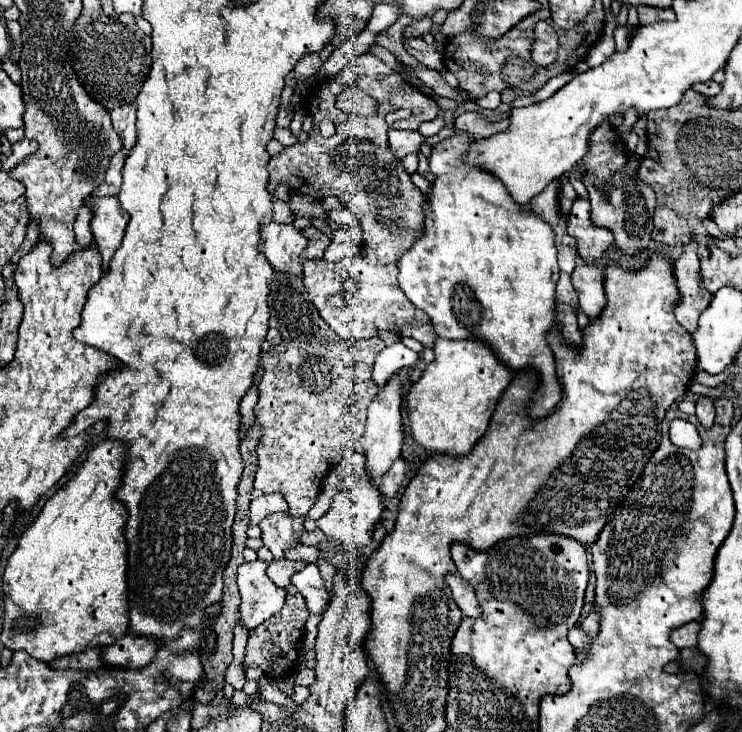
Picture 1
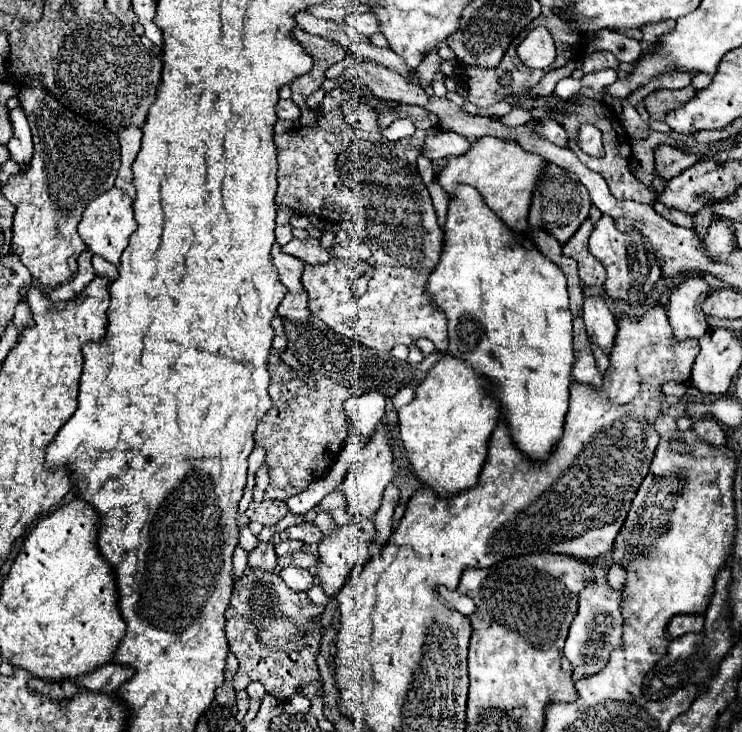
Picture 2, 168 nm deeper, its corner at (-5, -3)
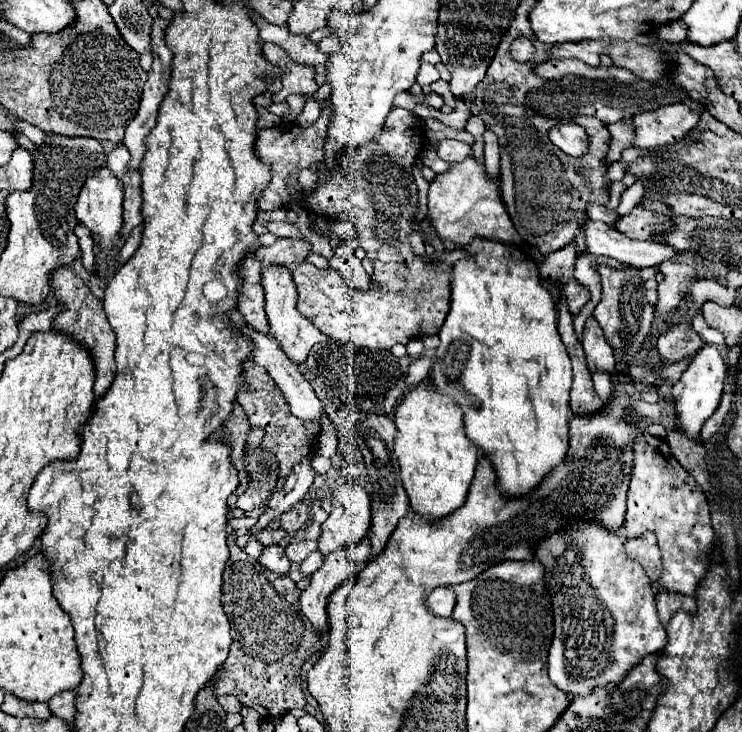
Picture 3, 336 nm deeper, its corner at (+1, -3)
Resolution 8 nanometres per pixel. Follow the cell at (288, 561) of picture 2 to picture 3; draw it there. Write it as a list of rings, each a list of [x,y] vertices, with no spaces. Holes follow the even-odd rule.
[[[300,540],[300,542],[290,542],[286,546],[286,556],[290,562],[296,562],[296,564],[302,564],[302,560],[312,552],[316,550],[318,544],[314,540]]]

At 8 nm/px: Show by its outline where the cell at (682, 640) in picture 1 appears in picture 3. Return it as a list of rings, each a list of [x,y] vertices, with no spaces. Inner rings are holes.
[[[658,590],[658,594],[656,594],[656,610],[658,610],[660,622],[664,626],[672,620],[672,616],[678,610],[684,610],[688,614],[694,614],[696,608],[698,608],[696,606],[696,598],[692,598],[692,596],[682,596],[682,594],[666,592],[666,590]]]

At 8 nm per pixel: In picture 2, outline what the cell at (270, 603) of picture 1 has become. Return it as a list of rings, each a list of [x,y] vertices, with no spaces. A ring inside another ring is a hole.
[[[258,542],[252,552],[248,552],[248,564],[264,570],[274,570],[276,554],[272,542]]]

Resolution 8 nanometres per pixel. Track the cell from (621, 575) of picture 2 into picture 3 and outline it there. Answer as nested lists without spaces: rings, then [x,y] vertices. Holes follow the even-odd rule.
[[[646,532],[634,540],[626,542],[626,552],[630,554],[632,560],[636,560],[646,574],[650,576],[650,580],[658,580],[662,574],[662,560],[660,560],[660,550],[656,544],[654,534]]]

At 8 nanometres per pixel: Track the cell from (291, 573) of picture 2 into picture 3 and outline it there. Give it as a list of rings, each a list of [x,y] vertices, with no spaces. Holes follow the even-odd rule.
[[[268,546],[264,548],[262,556],[258,558],[258,562],[262,566],[266,566],[268,570],[272,570],[278,576],[286,576],[290,572],[290,560],[284,554],[282,546]]]

